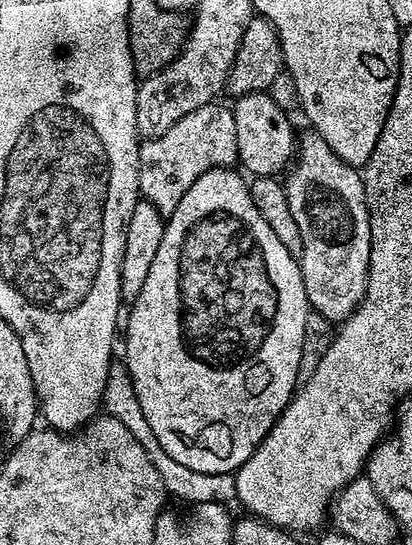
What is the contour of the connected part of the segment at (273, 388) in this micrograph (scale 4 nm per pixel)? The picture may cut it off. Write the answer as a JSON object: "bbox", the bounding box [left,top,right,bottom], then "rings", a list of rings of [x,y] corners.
{"bbox":[124,168,312,474],"rings":[[[213,168],[184,193],[184,198],[176,202],[176,210],[165,217],[166,229],[164,239],[158,247],[156,258],[152,261],[152,267],[148,270],[148,278],[144,281],[144,287],[140,294],[129,305],[130,317],[125,317],[124,332],[126,328],[126,358],[124,365],[126,374],[131,378],[136,398],[139,400],[140,410],[143,411],[144,422],[148,432],[154,435],[156,443],[162,447],[162,452],[168,459],[180,467],[188,467],[189,470],[200,471],[202,474],[235,473],[244,462],[248,462],[250,455],[264,442],[268,430],[280,418],[280,414],[290,405],[296,389],[299,387],[297,370],[300,365],[301,347],[304,343],[304,322],[312,311],[304,282],[302,281],[302,269],[299,261],[277,240],[276,234],[260,218],[260,210],[256,210],[256,202],[252,202],[250,185],[247,177],[241,171],[229,168]]]}

